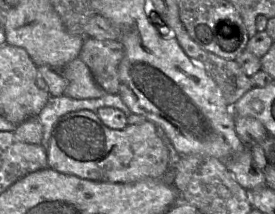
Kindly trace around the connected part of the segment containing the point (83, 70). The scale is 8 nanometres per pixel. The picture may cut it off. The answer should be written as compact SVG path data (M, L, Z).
M79 58L63 68L68 83L65 96L74 99L95 99L108 94L96 83L89 67Z

